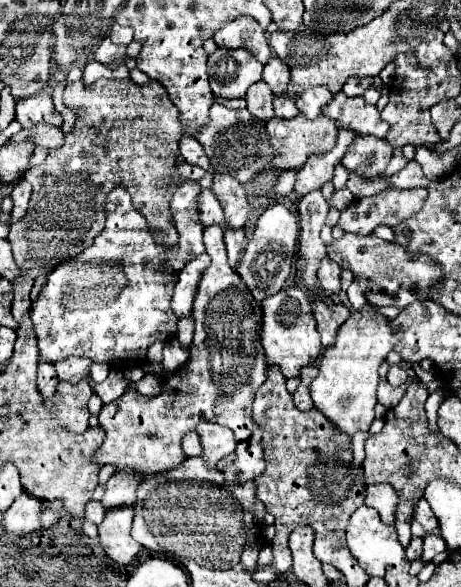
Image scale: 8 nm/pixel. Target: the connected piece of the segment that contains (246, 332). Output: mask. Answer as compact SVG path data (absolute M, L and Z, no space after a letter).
M214 224L214 226L204 228L204 246L206 246L206 254L210 256L212 262L202 272L202 280L198 284L198 294L194 298L192 316L196 322L196 330L194 330L194 340L190 344L190 348L194 348L194 352L190 352L190 360L178 372L170 374L162 382L164 390L158 396L144 396L136 388L130 388L118 400L106 404L100 410L98 420L100 420L100 426L104 428L106 436L104 436L104 444L98 448L98 452L94 452L94 462L98 466L112 464L116 468L116 472L132 470L140 480L148 480L160 472L180 466L188 458L182 450L182 436L186 432L194 432L198 428L198 424L202 424L202 422L214 422L214 424L230 428L236 436L236 450L234 450L236 460L230 462L222 470L226 476L226 482L230 486L246 484L248 480L256 480L266 468L264 454L260 448L262 432L258 426L254 426L254 420L252 420L252 400L254 400L256 390L266 380L266 368L268 368L266 354L262 348L262 338L260 338L262 308L254 300L254 296L250 296L250 290L246 288L246 284L242 284L242 278L228 264L222 226Z

